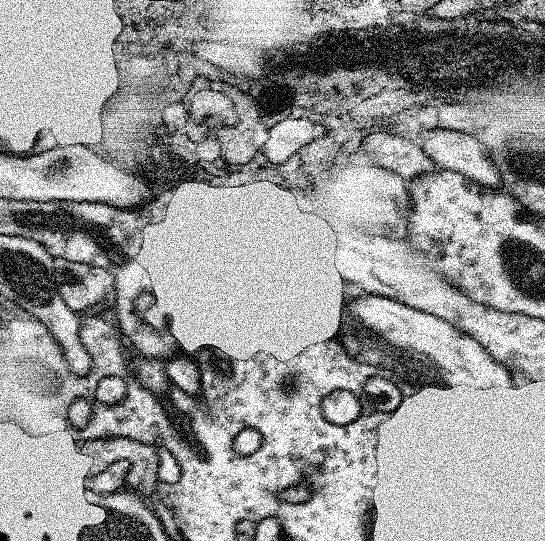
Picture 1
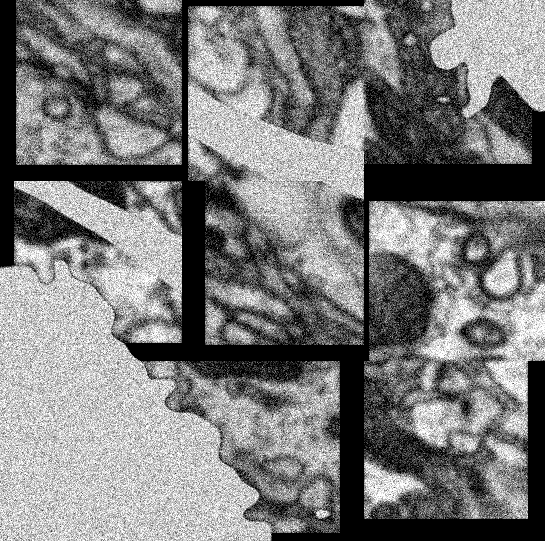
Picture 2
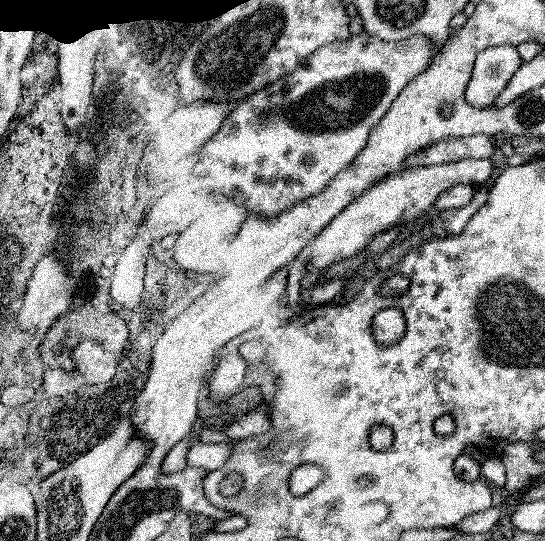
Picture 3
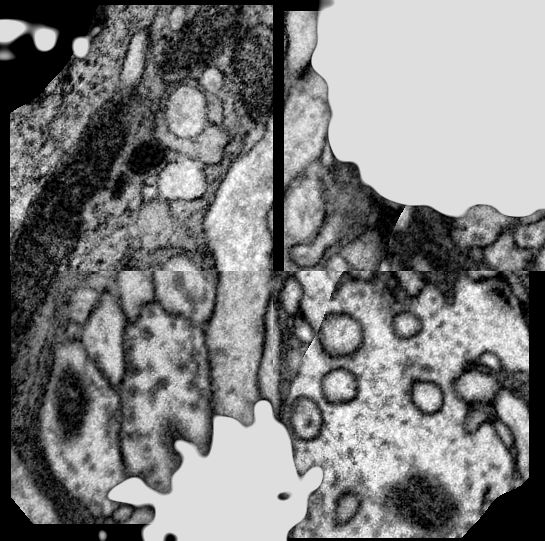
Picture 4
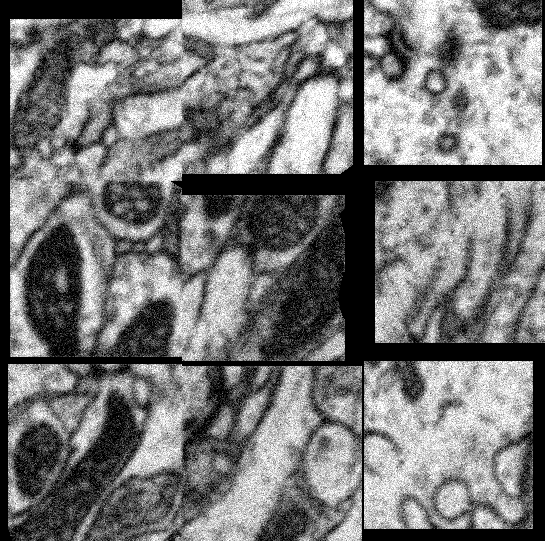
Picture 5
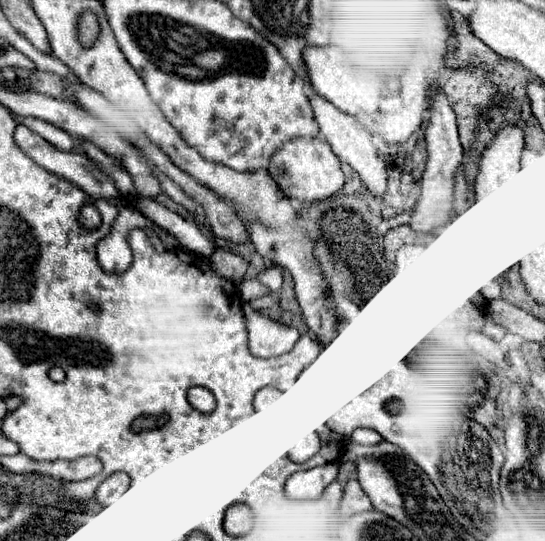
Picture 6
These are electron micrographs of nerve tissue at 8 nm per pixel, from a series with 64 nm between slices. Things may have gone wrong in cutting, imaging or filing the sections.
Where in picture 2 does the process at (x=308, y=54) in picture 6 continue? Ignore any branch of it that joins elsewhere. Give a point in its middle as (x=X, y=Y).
(x=220, y=65)

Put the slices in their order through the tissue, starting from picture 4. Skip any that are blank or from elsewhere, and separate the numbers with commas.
4, 1, 3, 5, 6, 2

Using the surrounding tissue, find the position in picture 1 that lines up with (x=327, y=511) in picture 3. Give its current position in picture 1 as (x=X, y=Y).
(x=166, y=408)

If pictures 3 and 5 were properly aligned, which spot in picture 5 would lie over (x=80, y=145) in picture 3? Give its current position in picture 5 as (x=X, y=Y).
(x=246, y=28)

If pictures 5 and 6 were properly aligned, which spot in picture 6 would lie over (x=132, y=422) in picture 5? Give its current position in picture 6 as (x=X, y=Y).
(x=389, y=449)

